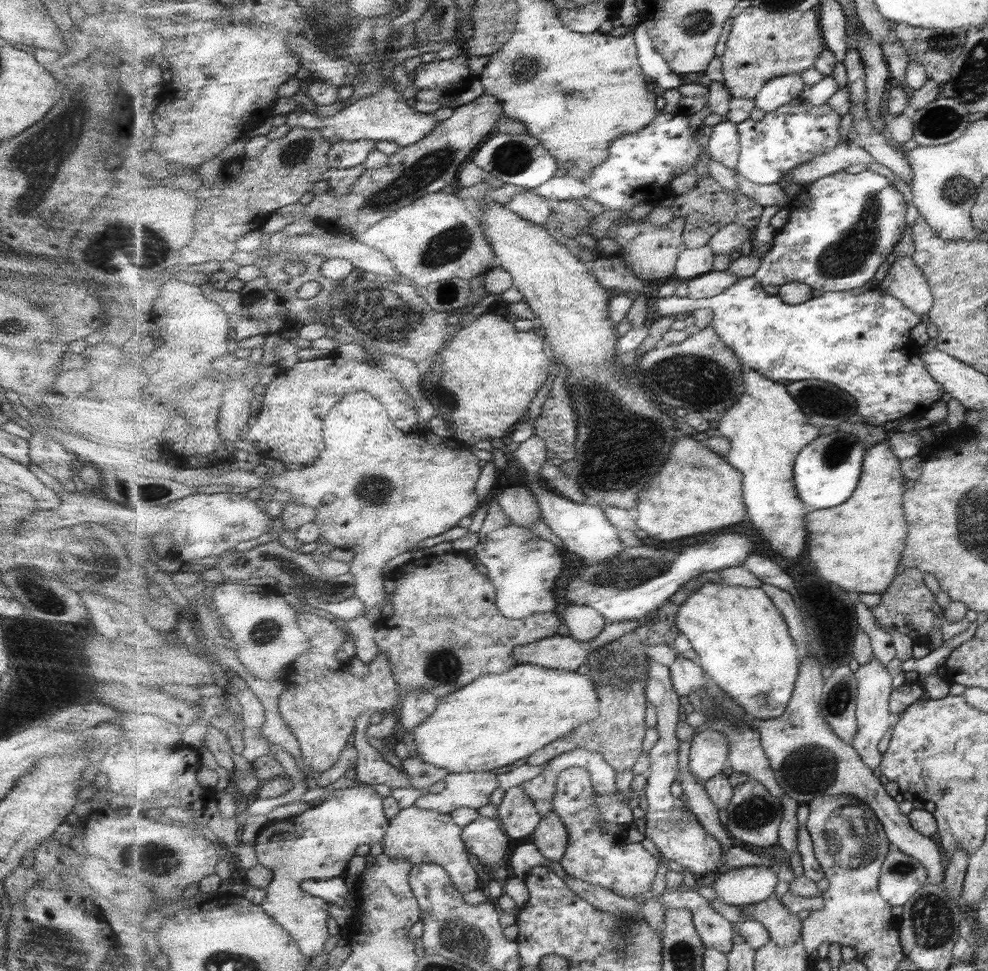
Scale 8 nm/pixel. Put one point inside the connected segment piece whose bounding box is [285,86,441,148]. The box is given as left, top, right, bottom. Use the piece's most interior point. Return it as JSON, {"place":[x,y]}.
{"place":[386,115]}

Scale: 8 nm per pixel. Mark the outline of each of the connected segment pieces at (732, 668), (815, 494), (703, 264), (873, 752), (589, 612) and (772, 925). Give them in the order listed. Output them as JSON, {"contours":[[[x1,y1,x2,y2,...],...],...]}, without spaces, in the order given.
{"contours":[[[709,582,681,605,676,626,687,637,696,653,701,654,701,667,707,670,706,675,709,674,711,681,715,680,715,684,735,699,749,716,770,719,785,714,796,690,797,677,801,671,801,656,791,638,788,622,765,589]],[[838,430,817,438,801,451,794,465,794,477,797,492,808,504,809,513,845,504,853,496,862,475,866,450,867,446,857,436]],[[707,245,701,248,687,248,680,254,674,275,680,279,692,279,713,271,713,249]],[[875,657,869,664,860,666,856,670,856,676,858,682,856,716,859,728,855,738,849,743,857,749,867,766,874,773,878,773,884,756,877,746,891,728,890,699,893,693,893,676,891,676,889,668,885,664,881,664,879,658]],[[569,605,564,608,561,618,568,627,569,636,583,644,597,638,608,625,606,616,592,606]],[[775,893,771,898,747,905,741,910,745,916,749,916,749,920,762,922,772,935,772,941,779,946,787,948,802,940,803,922,785,907]]]}

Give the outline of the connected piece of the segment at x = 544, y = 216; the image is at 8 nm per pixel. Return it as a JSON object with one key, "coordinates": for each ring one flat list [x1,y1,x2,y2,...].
{"coordinates":[[527,190,515,196,505,204,507,209,517,213,519,217,527,219,533,225,546,225,553,215,554,203,543,196,536,194,535,190]]}

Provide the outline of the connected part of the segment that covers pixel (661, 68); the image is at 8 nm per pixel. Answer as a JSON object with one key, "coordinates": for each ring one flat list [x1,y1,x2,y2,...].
{"coordinates":[[644,22,637,24,633,32,636,34,640,65,644,73,651,78,653,85,670,89,684,84,681,75,671,70,667,59,656,49,651,32]]}

